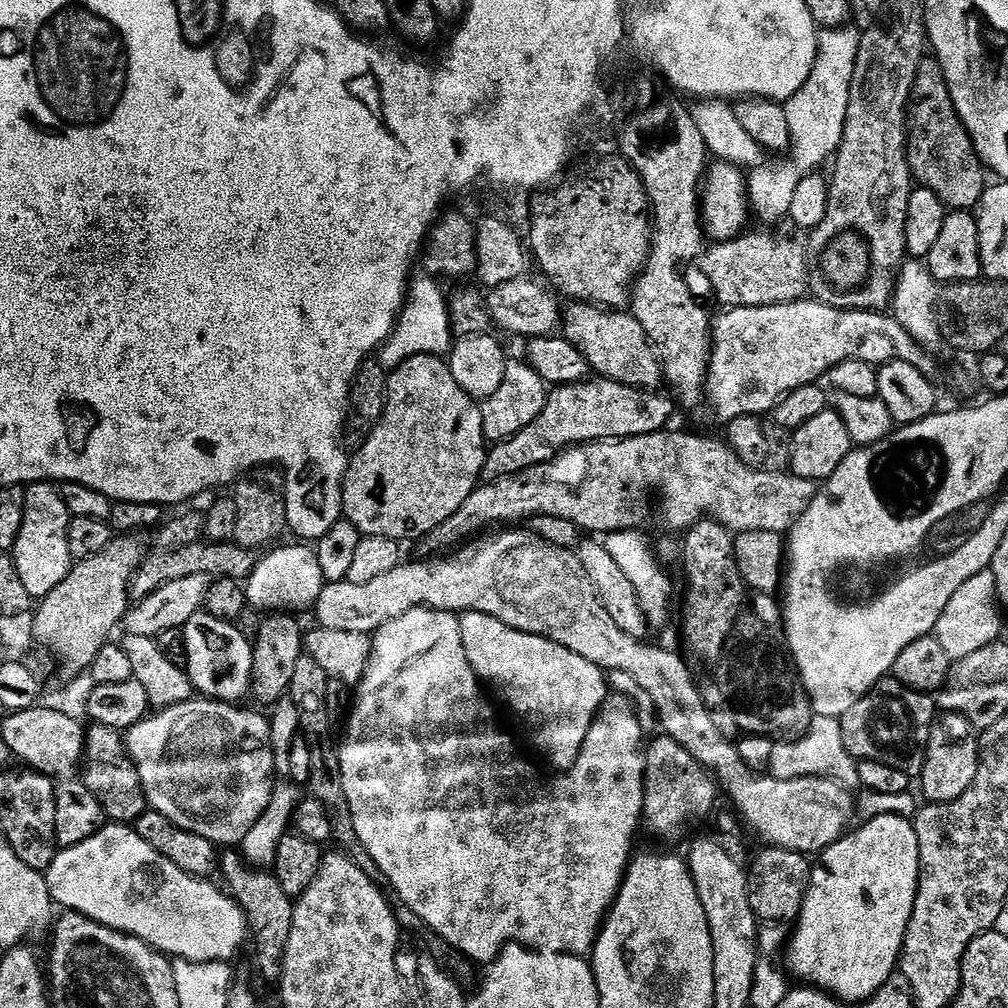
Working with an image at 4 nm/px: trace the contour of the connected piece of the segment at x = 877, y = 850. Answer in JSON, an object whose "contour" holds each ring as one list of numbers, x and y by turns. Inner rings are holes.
{"contour":[[876,816,873,820,868,820,860,829,849,831,840,837,838,842,834,842,823,852,819,853,812,870,812,881,808,887,808,896,804,899,804,905,800,911,799,920,795,921,796,933,791,933,786,944,786,956,788,952,788,964,786,968,793,977,797,976,797,981,807,982,811,987,820,989,836,997,841,1002,849,1000,852,1006,859,1005,861,1000,869,1000,878,989,888,981,897,971,900,963,900,951,904,945,904,935,906,926,912,917,914,910,914,898,920,885,920,851,918,850,918,834,915,823,904,816]]}

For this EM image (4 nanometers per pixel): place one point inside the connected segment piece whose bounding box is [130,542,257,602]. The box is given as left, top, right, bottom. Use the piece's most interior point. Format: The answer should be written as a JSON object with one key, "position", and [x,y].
{"position":[230,561]}

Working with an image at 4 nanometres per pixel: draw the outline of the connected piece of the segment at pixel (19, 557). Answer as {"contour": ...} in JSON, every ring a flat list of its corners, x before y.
{"contour":[[55,483,30,484,26,488,26,514,22,518,22,530,18,534,18,542,12,547,11,558,18,566,18,574,33,601,43,600,66,574,70,574,74,557,70,554,68,541,68,521,66,502,62,502,62,494]]}

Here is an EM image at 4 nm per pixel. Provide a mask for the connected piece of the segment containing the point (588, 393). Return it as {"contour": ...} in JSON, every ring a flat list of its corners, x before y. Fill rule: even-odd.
{"contour":[[589,378,580,384,553,387,548,393,548,401,542,414,538,414,538,418,534,418,534,422,530,422,526,430,514,434,514,438,509,440,493,443,487,449,483,479,497,480,546,463,557,455,558,450,569,446,663,432,669,427,673,397,663,396,662,393,660,390,631,388,622,382,603,378]]}

